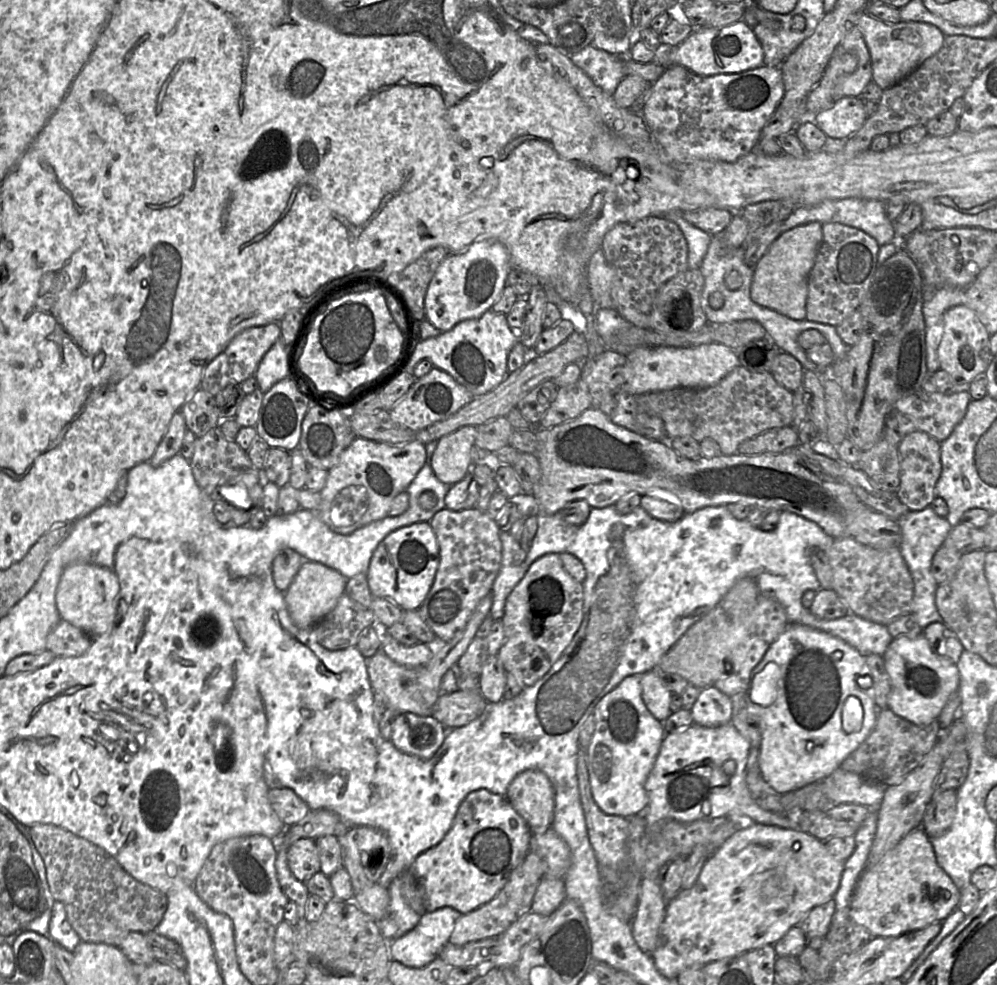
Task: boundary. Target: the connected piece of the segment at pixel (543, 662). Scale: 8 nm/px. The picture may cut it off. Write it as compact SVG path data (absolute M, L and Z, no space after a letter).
M550 553L535 560L523 578L506 598L501 618L504 642L497 653L506 673L514 675L524 687L533 685L542 678L560 658L579 630L583 619L583 583L577 582L565 570L560 555Z

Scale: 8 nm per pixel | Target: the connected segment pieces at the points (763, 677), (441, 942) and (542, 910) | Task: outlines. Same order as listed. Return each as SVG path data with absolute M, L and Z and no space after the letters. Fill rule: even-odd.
M789 624L766 651L749 680L749 711L759 717L762 778L777 794L798 790L830 776L875 727L878 708L867 693L872 678L865 656L842 639L802 624Z
M447 906L424 913L415 928L388 941L391 959L408 967L426 966L448 942L455 922L461 915Z
M544 877L533 897L531 912L549 917L566 901L564 879Z

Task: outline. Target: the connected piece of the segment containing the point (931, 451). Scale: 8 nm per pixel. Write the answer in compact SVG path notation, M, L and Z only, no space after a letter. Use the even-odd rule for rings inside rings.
M923 431L907 434L897 446L900 456L900 485L897 495L910 511L921 511L930 506L941 475L940 442Z

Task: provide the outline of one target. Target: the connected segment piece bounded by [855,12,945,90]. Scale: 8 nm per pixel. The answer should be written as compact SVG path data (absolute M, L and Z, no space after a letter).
M867 12L859 14L855 26L861 31L871 56L872 81L883 90L905 78L935 55L941 49L945 38L939 28L932 24L916 21L886 23Z

